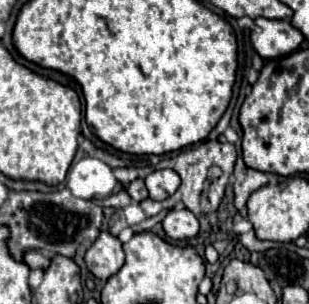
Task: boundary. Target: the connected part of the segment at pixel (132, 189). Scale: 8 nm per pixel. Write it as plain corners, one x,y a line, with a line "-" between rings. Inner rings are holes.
135,179
135,181
127,187
127,193
129,193
129,195
133,197
133,201
137,201
137,203
149,197
149,193
147,193
147,189
145,189
143,179

